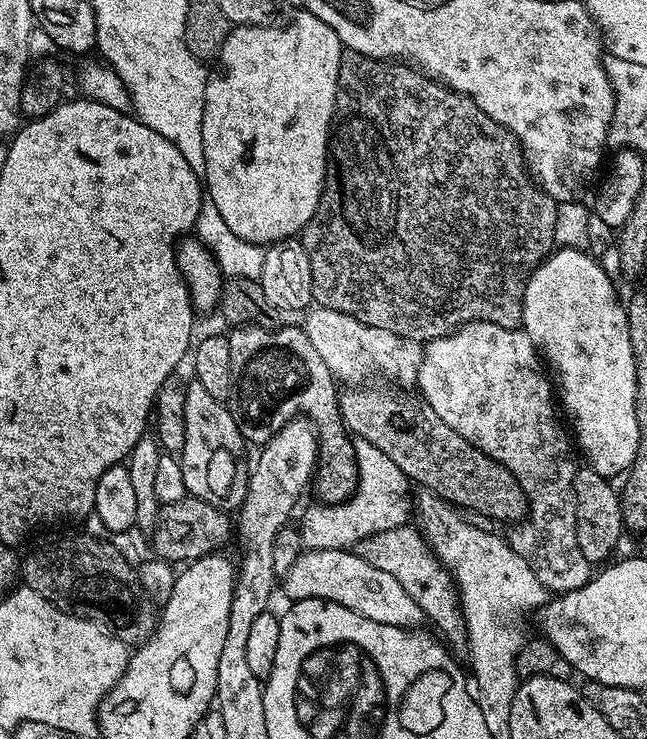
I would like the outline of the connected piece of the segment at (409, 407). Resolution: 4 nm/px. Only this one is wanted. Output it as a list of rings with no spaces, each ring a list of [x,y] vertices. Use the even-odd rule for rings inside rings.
[[[360,386],[349,387],[349,392],[341,391],[338,396],[345,428],[355,439],[365,439],[378,446],[413,485],[421,484],[419,487],[423,491],[433,492],[457,509],[469,508],[492,520],[520,522],[527,517],[528,499],[514,474],[466,442],[458,430],[450,430],[450,426],[446,426],[446,422],[442,422],[427,404],[415,395],[408,396],[412,394],[398,390],[379,392],[376,388],[356,387]]]

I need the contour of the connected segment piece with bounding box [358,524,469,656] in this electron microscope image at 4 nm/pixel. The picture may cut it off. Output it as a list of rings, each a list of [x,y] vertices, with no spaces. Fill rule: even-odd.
[[[407,524],[396,527],[390,531],[367,536],[358,546],[358,552],[399,582],[420,606],[425,614],[425,619],[438,626],[446,636],[445,643],[453,653],[464,656],[468,653],[469,631],[466,630],[465,618],[461,614],[459,593],[455,587],[455,580],[447,569],[437,560],[432,548],[425,542],[425,538],[417,527]]]

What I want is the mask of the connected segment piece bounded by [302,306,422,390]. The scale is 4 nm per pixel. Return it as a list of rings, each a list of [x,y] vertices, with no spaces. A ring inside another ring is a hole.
[[[313,307],[304,318],[302,327],[306,338],[310,338],[314,350],[318,350],[322,362],[326,362],[326,366],[337,381],[348,384],[359,381],[356,379],[364,377],[366,372],[382,372],[396,383],[393,385],[401,389],[408,390],[411,389],[408,387],[416,384],[422,355],[421,345],[417,341],[395,336],[374,326],[366,326],[350,314],[342,314],[329,308]]]

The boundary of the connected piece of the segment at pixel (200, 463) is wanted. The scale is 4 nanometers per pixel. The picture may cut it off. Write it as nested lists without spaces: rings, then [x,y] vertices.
[[[195,382],[184,388],[184,421],[186,422],[186,446],[178,454],[182,466],[182,482],[186,482],[189,497],[210,502],[216,508],[225,510],[239,509],[248,490],[249,461],[244,461],[246,441],[232,417],[232,410],[227,403],[210,398],[210,393]]]

